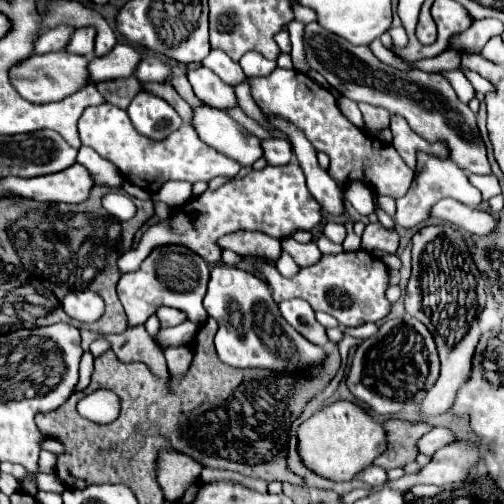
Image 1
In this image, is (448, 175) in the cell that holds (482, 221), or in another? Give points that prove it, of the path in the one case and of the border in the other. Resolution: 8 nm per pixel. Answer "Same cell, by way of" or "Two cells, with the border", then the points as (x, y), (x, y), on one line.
Two cells, with the border (431, 219), (430, 215), (433, 206), (443, 200), (443, 198), (454, 198), (473, 208), (483, 207)

